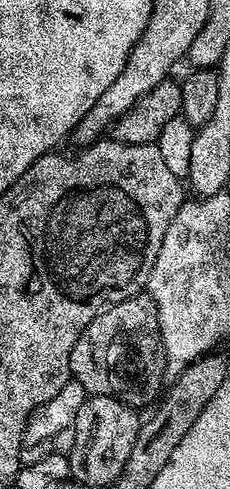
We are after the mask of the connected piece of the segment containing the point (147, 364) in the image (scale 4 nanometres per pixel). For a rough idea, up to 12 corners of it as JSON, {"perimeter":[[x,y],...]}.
{"perimeter":[[141,291],[70,351],[85,394],[151,406],[166,378],[158,307]]}

